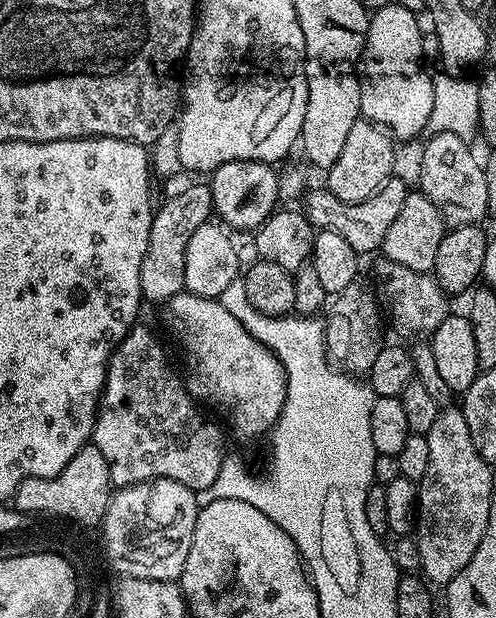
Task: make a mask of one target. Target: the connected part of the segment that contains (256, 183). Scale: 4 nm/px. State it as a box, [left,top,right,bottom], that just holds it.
[210,160,279,230]

